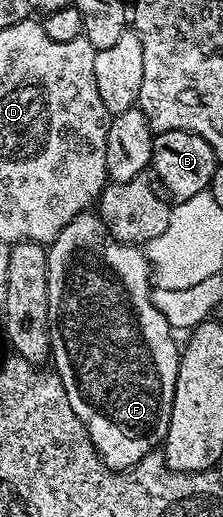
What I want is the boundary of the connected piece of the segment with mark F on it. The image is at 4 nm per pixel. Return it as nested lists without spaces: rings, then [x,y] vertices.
[[[86,212],[75,216],[59,236],[55,236],[48,243],[45,251],[47,256],[47,312],[49,313],[49,348],[51,351],[52,369],[61,377],[63,388],[67,392],[67,400],[71,400],[71,408],[75,408],[75,416],[87,428],[91,444],[97,450],[97,454],[103,460],[105,466],[113,470],[129,470],[143,456],[154,453],[164,443],[167,436],[167,428],[171,420],[171,404],[175,396],[175,380],[177,379],[177,363],[179,361],[179,342],[175,337],[172,326],[167,324],[163,312],[155,308],[151,300],[151,271],[149,259],[145,256],[144,249],[128,242],[117,242],[109,237],[105,231],[105,225],[101,223],[101,215],[96,212]]]

